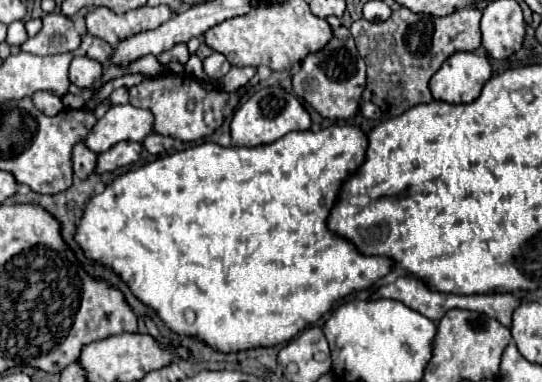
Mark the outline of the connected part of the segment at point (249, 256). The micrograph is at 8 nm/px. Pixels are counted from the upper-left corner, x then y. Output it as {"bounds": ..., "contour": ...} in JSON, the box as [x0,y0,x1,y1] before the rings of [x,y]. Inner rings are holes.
{"bounds":[75,125,393,355],"contour":[[[331,125],[317,133],[291,131],[269,145],[257,145],[257,147],[221,147],[217,143],[201,143],[171,153],[167,157],[159,157],[135,171],[127,171],[115,177],[105,187],[103,193],[95,193],[87,201],[85,211],[77,223],[75,241],[79,243],[83,255],[89,261],[109,267],[113,273],[117,273],[127,283],[131,293],[141,303],[151,307],[159,315],[159,319],[177,335],[195,337],[207,343],[213,351],[225,355],[287,343],[307,325],[317,323],[325,313],[329,313],[337,301],[341,301],[353,291],[371,287],[379,277],[385,277],[393,267],[393,263],[387,257],[363,257],[349,241],[333,235],[327,229],[327,215],[337,201],[339,187],[349,177],[349,173],[357,171],[357,167],[363,163],[365,149],[367,149],[367,135],[359,127],[349,127],[349,125]]]}

